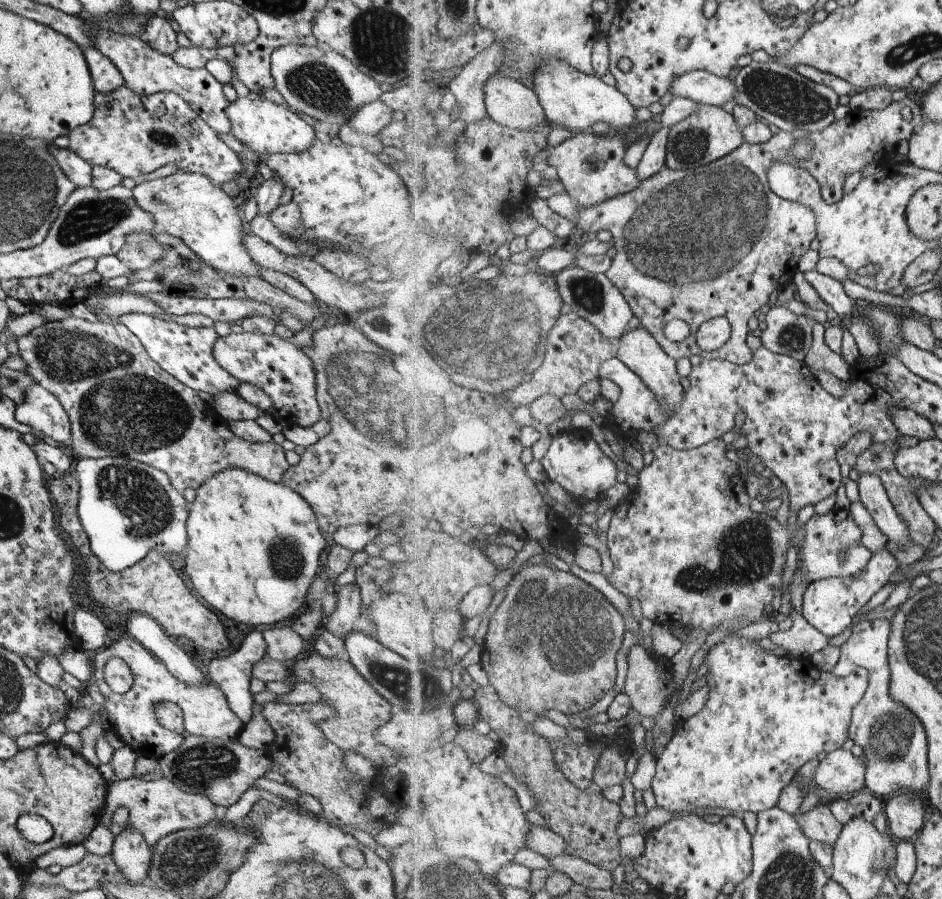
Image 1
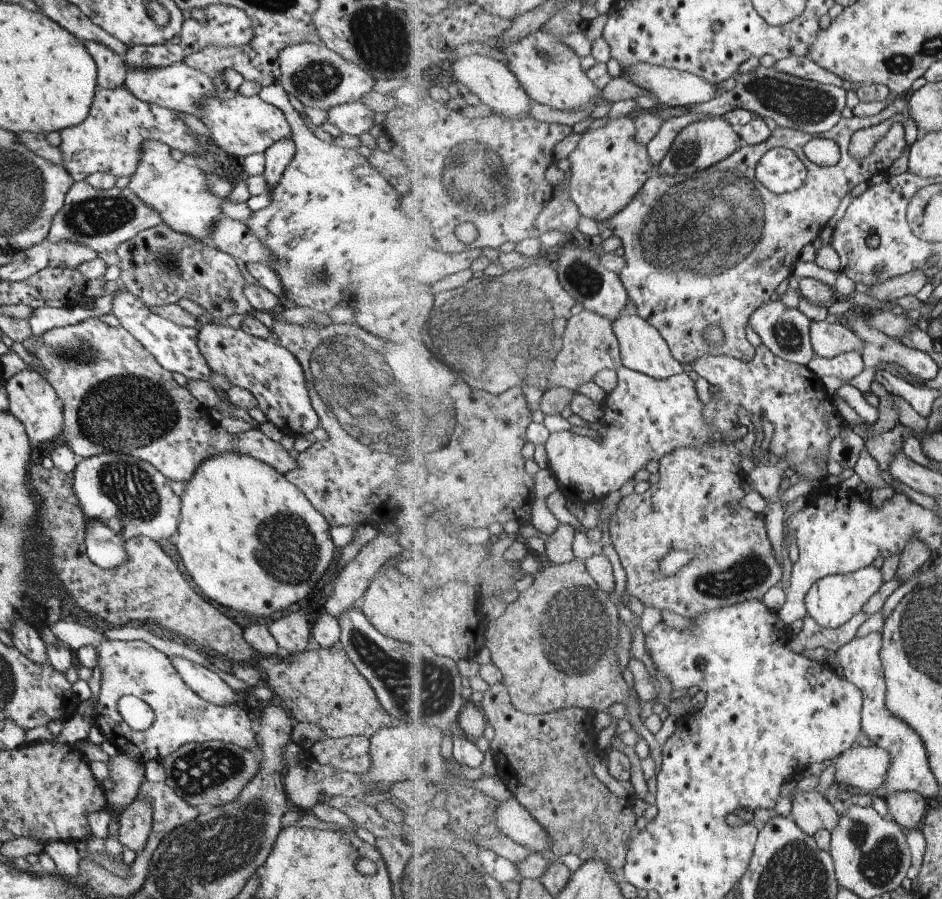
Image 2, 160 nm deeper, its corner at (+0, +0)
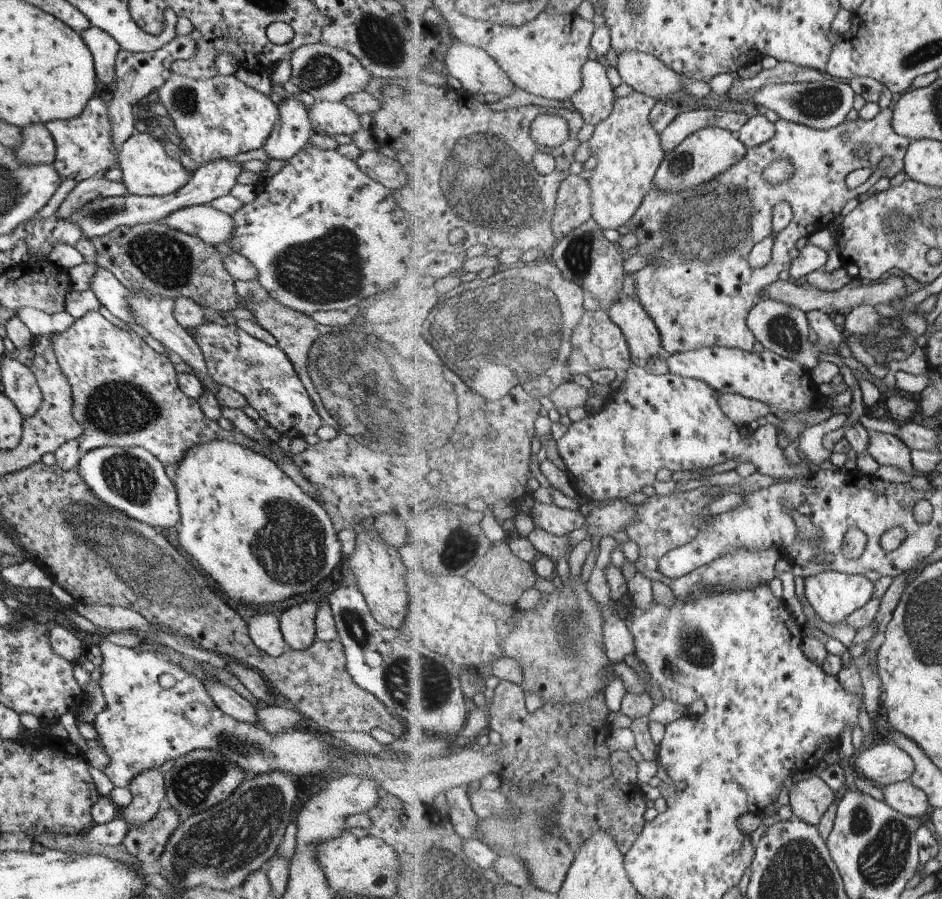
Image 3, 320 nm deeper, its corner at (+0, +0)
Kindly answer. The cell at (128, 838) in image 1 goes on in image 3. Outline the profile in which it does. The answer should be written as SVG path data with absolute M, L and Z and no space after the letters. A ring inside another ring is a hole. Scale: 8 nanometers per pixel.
M150 768L129 779L126 789L131 793L131 801L119 809L127 827L136 827L151 820L165 801L162 772Z

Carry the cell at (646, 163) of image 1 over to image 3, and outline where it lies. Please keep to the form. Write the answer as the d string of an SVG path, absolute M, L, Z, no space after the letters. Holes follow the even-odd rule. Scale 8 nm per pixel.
M705 108L681 113L660 135L667 153L675 150L688 136L705 127L721 127L738 135L750 115L731 110Z

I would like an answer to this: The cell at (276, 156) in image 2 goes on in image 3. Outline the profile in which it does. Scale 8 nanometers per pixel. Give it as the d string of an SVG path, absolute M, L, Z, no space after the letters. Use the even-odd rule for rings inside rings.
M283 97L276 107L278 116L262 147L269 159L289 160L306 146L313 130L299 99Z

